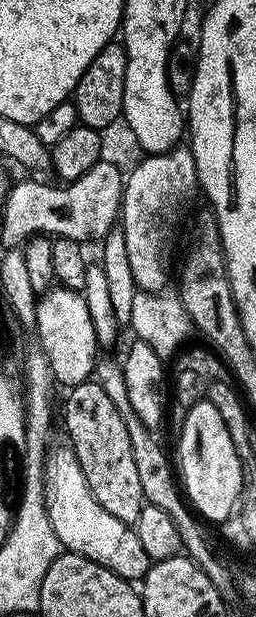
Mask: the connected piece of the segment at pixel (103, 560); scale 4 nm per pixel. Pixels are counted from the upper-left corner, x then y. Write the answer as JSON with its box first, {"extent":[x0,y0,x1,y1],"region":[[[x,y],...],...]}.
{"extent":[45,445,151,580],"region":[[[72,445],[57,446],[48,451],[45,459],[45,503],[51,528],[59,536],[62,547],[70,554],[78,554],[111,572],[120,578],[130,580],[144,579],[151,565],[147,552],[143,552],[136,529],[123,520],[115,520],[91,492],[87,480],[81,471],[79,460]]]}

